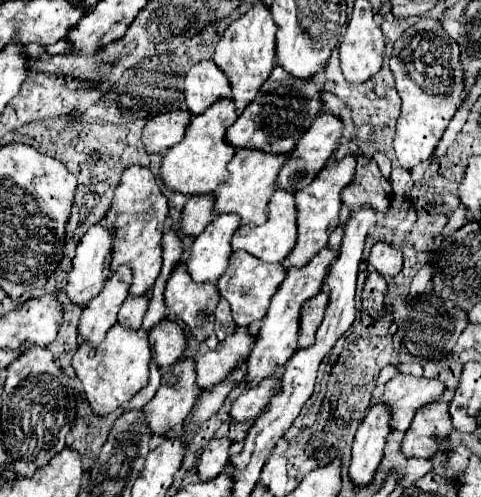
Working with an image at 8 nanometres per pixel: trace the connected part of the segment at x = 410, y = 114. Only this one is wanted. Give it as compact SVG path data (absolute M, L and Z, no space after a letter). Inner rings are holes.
M420 17L420 21L414 23L412 27L408 27L402 33L402 37L398 37L394 43L394 51L390 57L390 69L394 73L396 89L402 99L402 113L396 121L396 135L394 135L392 147L394 147L396 157L404 169L410 169L410 167L430 159L436 143L440 141L442 133L446 131L450 119L454 117L458 105L464 99L464 81L462 81L458 57L460 57L458 43L442 29L440 21L430 19L430 17Z

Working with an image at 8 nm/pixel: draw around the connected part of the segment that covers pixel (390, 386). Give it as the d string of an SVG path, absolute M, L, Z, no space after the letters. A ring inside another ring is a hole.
M396 375L384 385L384 393L372 399L372 405L384 403L390 411L390 429L406 431L412 423L412 413L426 405L428 401L438 401L446 391L444 383L426 377L412 375Z

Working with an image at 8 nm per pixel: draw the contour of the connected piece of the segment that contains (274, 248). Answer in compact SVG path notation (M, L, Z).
M276 191L268 201L268 221L254 229L238 229L232 235L232 251L246 251L254 257L260 257L266 263L280 263L296 243L296 207L294 207L294 195Z

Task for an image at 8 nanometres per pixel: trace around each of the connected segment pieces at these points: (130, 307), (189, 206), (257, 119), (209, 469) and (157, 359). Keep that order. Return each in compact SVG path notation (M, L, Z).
M128 297L118 311L118 323L138 331L142 327L142 317L146 313L146 307L148 307L148 297Z
M212 195L190 197L182 209L178 231L188 237L198 237L212 219Z
M274 67L272 75L260 87L260 93L256 95L252 105L248 105L248 109L244 109L236 123L228 127L224 139L234 149L258 149L272 155L290 153L300 135L310 127L310 121L314 121L320 115L320 109L322 101L316 91L314 79L292 81L292 77L284 75L282 69Z
M212 439L208 443L198 461L198 477L202 481L210 481L212 477L224 471L224 467L228 465L228 449L230 439Z
M160 321L148 331L148 341L152 345L152 361L158 367L170 367L178 361L186 347L186 337L182 327L174 321Z

